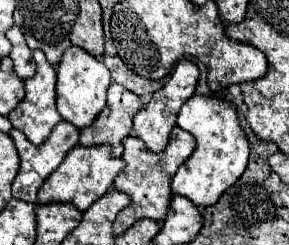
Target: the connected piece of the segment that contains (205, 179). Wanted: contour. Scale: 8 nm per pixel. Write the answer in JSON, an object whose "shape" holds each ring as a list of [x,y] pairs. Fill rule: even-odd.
{"shape":[[[193,95],[181,107],[177,125],[197,139],[197,147],[193,155],[177,169],[171,181],[171,189],[173,193],[191,199],[197,207],[215,205],[223,191],[229,189],[243,175],[249,159],[249,141],[237,121],[235,105],[211,95]]]}

